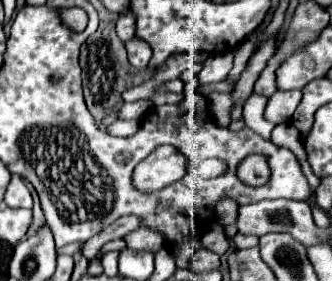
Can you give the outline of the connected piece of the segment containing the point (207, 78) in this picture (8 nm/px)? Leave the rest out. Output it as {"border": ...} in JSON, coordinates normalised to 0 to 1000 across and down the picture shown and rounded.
{"border":[[[672,189],[630,199],[605,260],[599,260],[599,295],[648,295],[648,288],[672,288],[690,267],[702,238],[702,189]]]}

